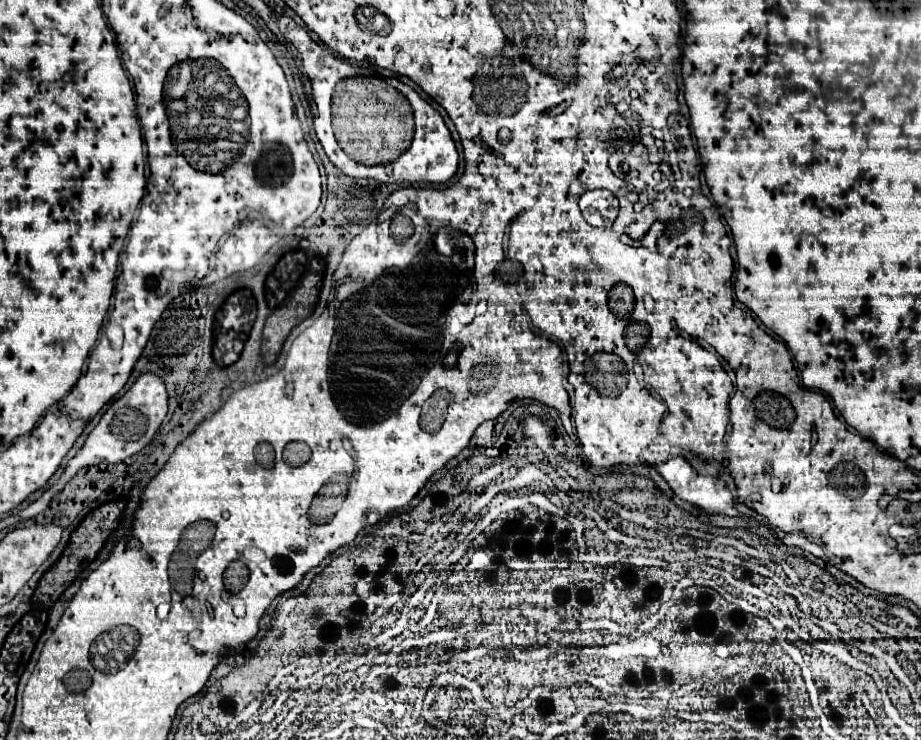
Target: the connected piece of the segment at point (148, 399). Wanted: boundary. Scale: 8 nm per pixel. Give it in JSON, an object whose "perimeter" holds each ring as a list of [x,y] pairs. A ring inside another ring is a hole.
{"perimeter":[[[149,372],[141,374],[135,380],[135,384],[105,410],[99,424],[87,436],[83,448],[75,454],[75,458],[71,458],[67,462],[65,472],[61,474],[61,478],[53,486],[49,486],[39,499],[20,511],[21,519],[28,520],[45,511],[53,496],[77,474],[79,468],[93,466],[93,464],[99,464],[99,462],[121,462],[121,460],[137,454],[139,450],[143,450],[151,442],[155,432],[159,430],[165,414],[167,414],[167,388],[165,388],[163,380],[155,374],[149,374]],[[40,503],[44,503],[44,509]]]}

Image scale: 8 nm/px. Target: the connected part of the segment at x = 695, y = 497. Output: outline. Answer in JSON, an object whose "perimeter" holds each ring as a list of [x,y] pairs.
{"perimeter":[[[683,456],[671,458],[665,464],[657,464],[657,468],[681,500],[687,500],[709,514],[741,516],[735,508],[735,498],[731,496],[725,482],[715,476],[703,478],[691,468],[685,468]]]}

